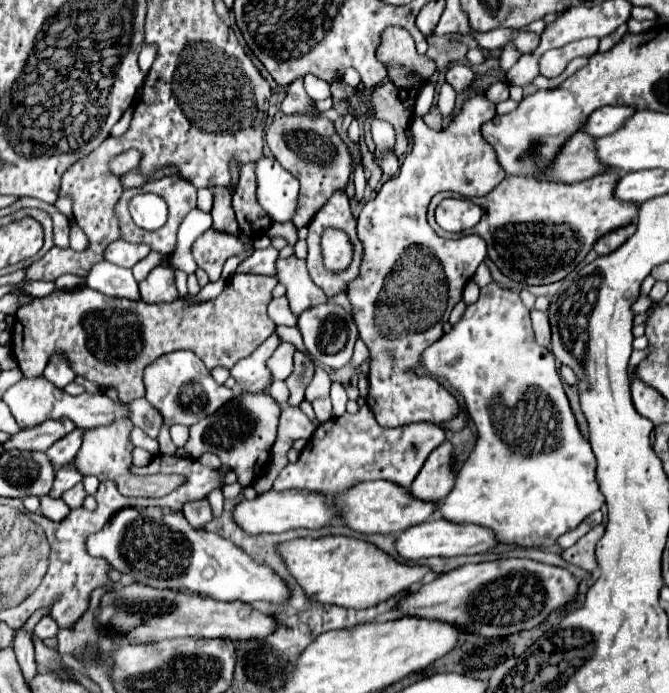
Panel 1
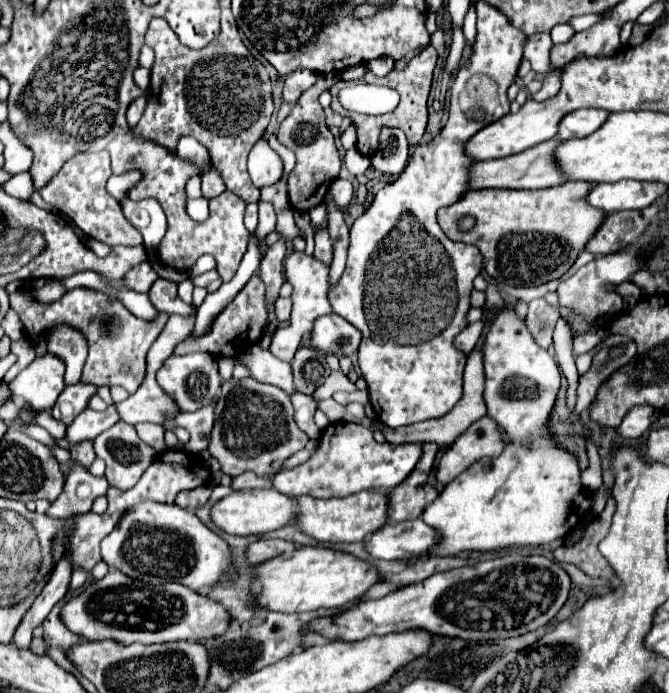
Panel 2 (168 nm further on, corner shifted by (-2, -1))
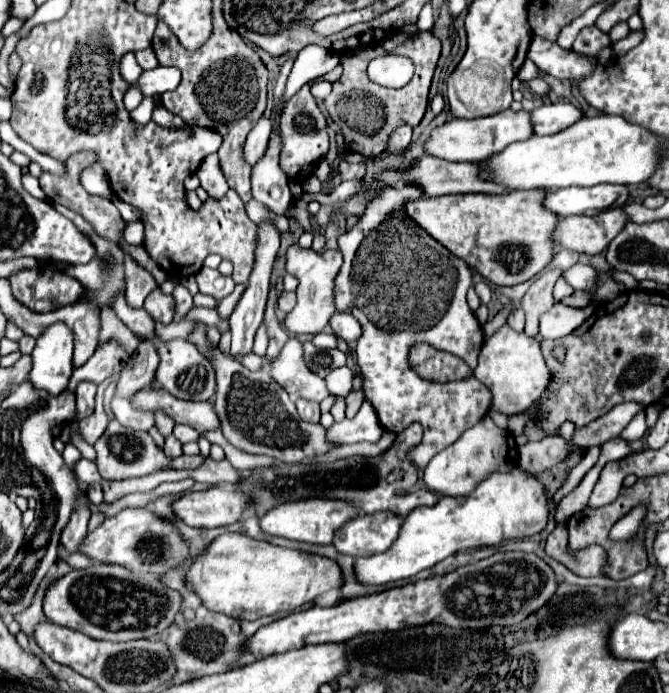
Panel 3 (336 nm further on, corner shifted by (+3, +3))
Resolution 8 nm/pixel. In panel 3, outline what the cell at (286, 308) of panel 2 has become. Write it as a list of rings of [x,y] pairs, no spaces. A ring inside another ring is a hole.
[[[284,291],[284,293],[280,295],[280,299],[278,299],[278,307],[280,307],[280,311],[290,313],[290,311],[294,309],[294,305],[296,305],[296,293],[288,293],[288,291]]]

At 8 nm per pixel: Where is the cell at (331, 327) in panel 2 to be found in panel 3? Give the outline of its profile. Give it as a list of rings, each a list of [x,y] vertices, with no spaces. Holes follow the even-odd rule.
[[[336,313],[330,321],[330,327],[334,329],[336,337],[342,337],[348,343],[358,341],[358,337],[362,335],[360,321],[356,317],[352,317],[352,313]]]

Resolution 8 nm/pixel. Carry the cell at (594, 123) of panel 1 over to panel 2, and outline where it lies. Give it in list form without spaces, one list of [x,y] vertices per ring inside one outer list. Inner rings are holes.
[[[577,109],[573,113],[567,113],[559,125],[559,139],[577,139],[577,137],[587,137],[595,133],[609,113],[605,109]]]

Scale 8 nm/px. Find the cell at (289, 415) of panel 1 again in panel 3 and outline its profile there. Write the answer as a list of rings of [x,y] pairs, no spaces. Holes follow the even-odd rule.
[[[340,367],[326,377],[326,385],[332,395],[344,397],[352,389],[352,379],[354,379],[354,373],[348,367]]]

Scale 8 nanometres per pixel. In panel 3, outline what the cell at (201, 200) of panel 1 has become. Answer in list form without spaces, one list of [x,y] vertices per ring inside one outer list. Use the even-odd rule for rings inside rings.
[[[216,153],[214,155],[208,155],[202,161],[202,165],[196,171],[196,175],[198,175],[202,187],[206,189],[206,193],[212,199],[222,199],[228,193],[228,189],[230,189],[228,183],[226,183],[226,179],[224,179],[224,175],[222,175],[220,165],[218,165],[218,155]]]

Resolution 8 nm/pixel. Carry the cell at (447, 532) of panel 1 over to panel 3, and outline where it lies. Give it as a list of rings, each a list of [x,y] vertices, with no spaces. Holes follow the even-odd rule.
[[[384,511],[372,515],[356,515],[334,533],[332,545],[340,553],[352,557],[376,555],[392,545],[400,525],[400,517],[392,517],[392,513]]]

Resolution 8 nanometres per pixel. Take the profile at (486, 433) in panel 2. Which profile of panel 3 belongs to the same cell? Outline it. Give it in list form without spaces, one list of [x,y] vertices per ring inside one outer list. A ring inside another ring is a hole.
[[[486,415],[480,425],[474,425],[472,429],[466,429],[462,437],[436,453],[430,463],[424,469],[424,483],[432,493],[444,495],[444,497],[468,497],[480,481],[484,481],[488,475],[500,471],[508,473],[512,471],[518,461],[518,445],[514,441],[514,435],[510,431],[502,431],[494,425],[494,421]]]

